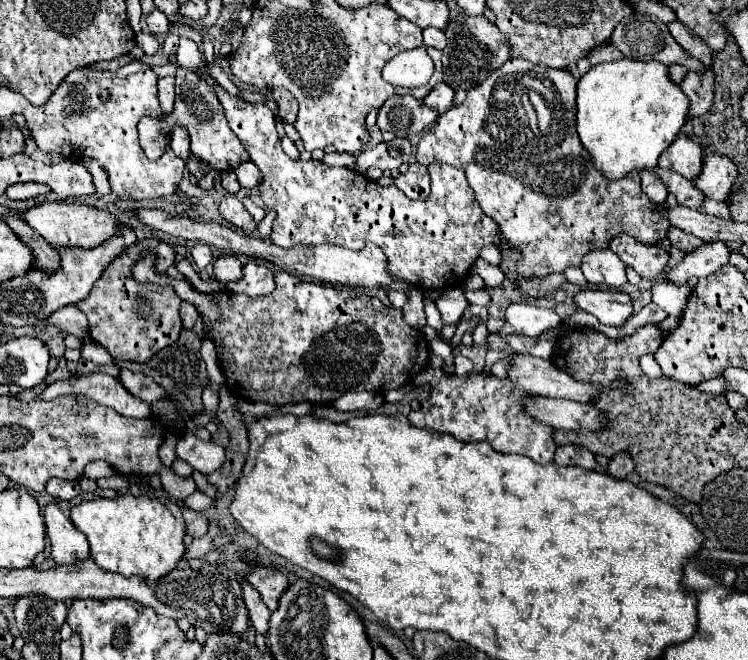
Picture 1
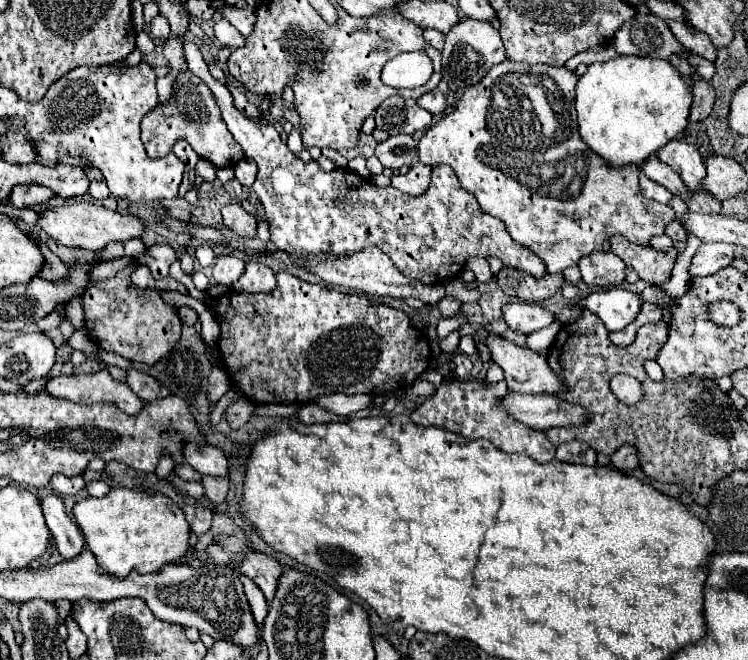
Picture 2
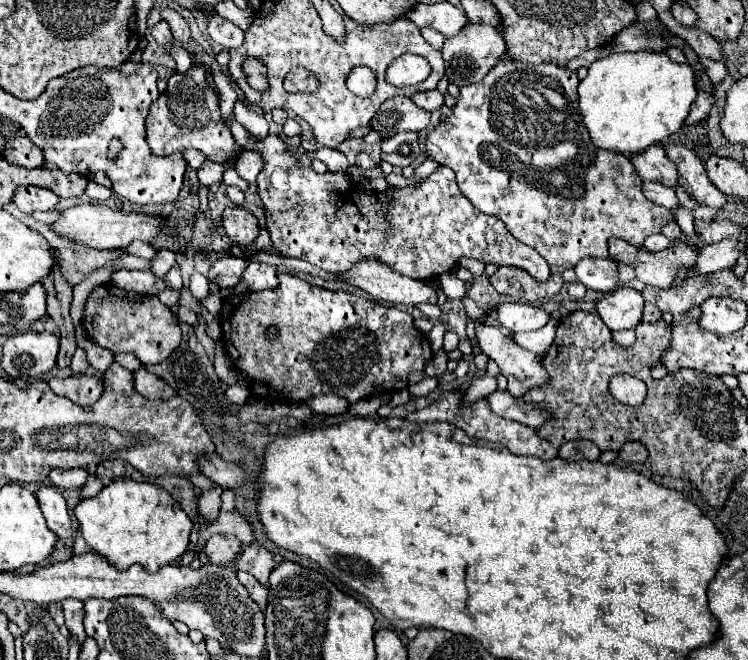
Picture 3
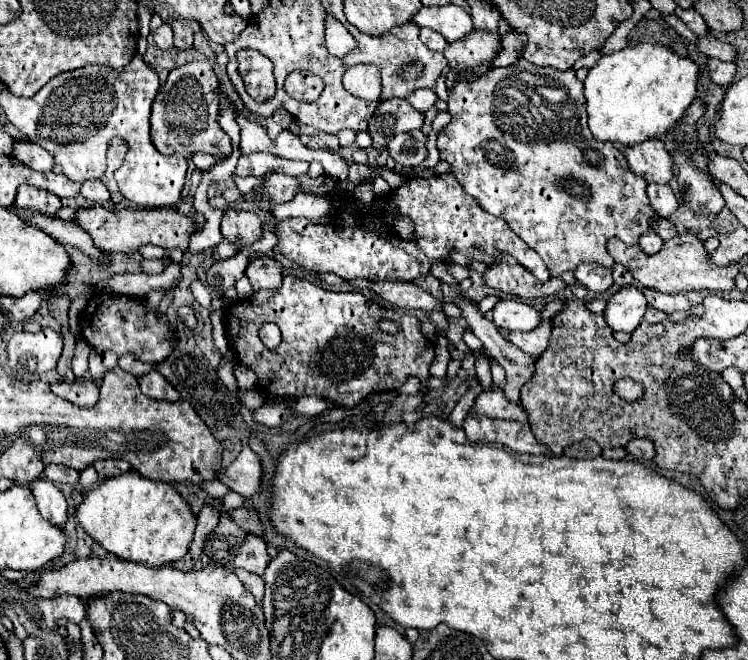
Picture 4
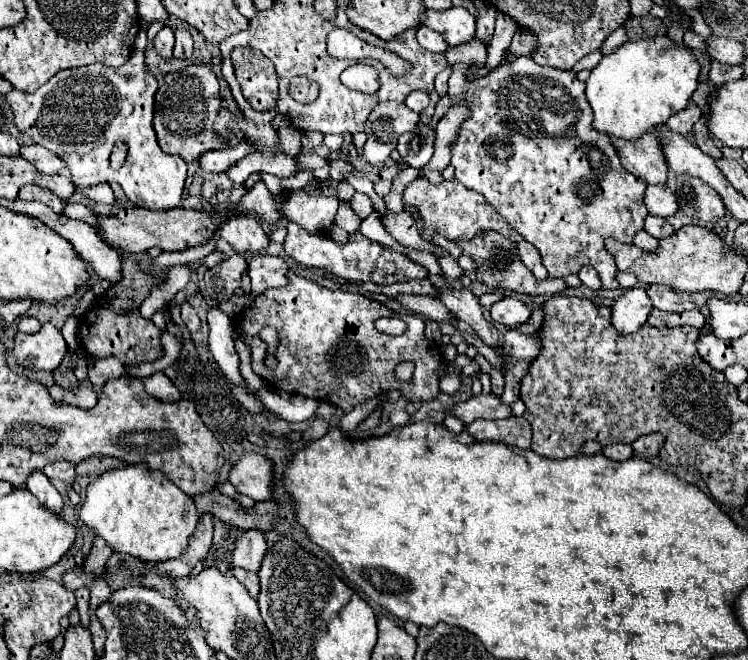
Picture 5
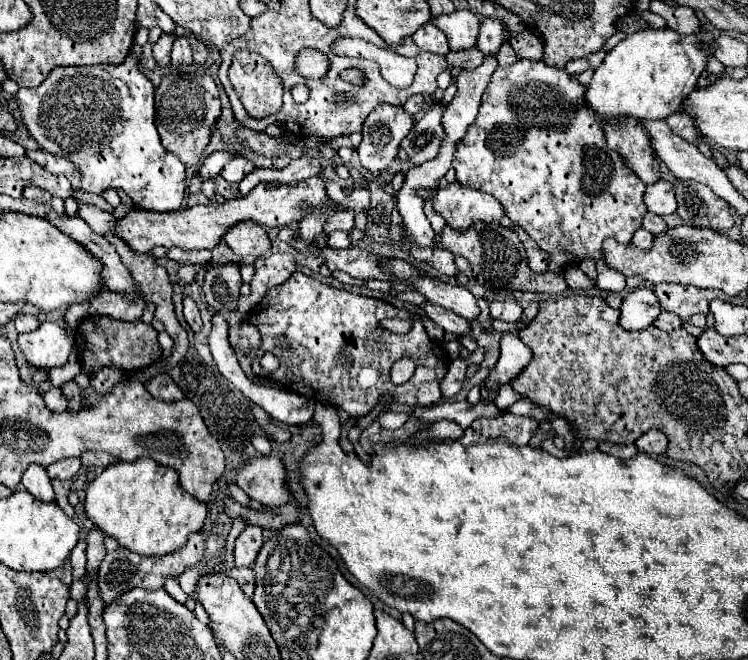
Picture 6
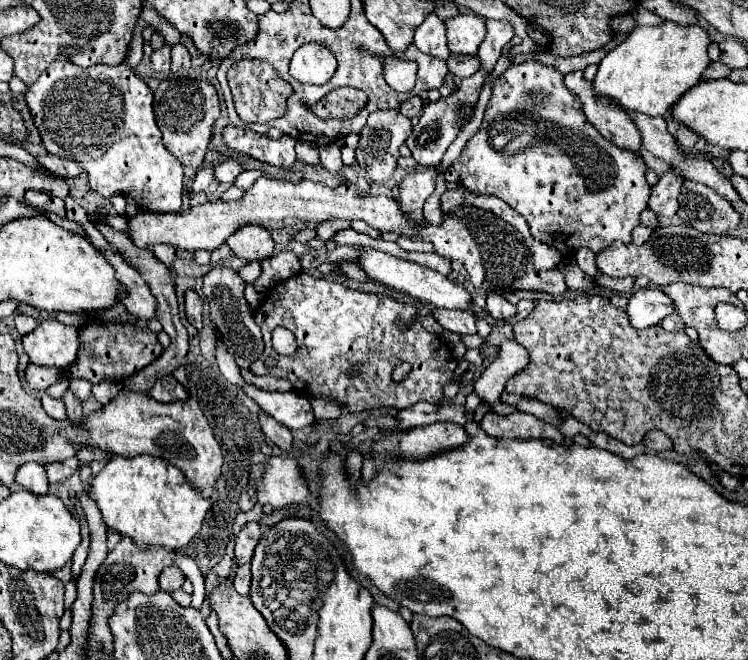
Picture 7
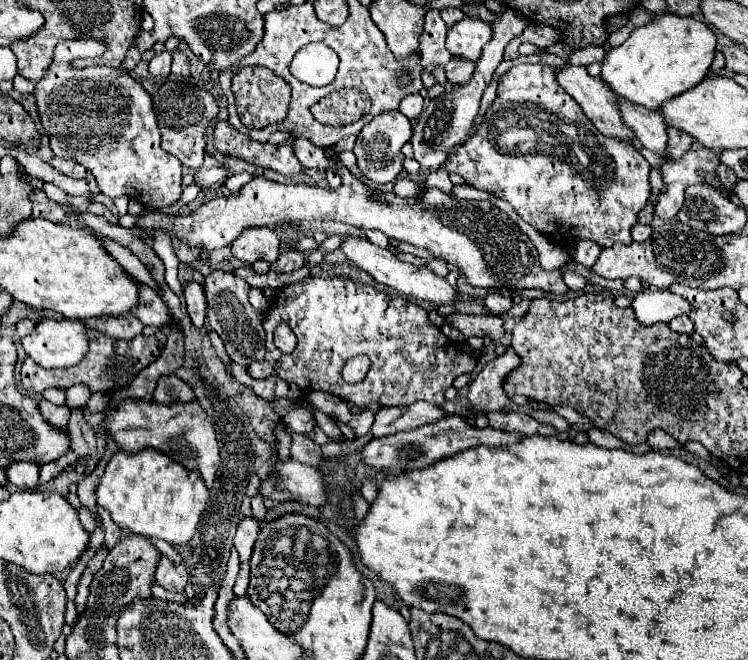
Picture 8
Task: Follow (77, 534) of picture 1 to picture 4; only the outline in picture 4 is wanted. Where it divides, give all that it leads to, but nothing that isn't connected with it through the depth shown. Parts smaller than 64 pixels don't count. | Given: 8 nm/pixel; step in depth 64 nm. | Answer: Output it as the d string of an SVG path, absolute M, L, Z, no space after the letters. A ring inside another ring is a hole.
M34 480L32 482L32 494L36 496L40 514L50 520L56 526L66 524L66 500L64 494L50 482L50 480Z

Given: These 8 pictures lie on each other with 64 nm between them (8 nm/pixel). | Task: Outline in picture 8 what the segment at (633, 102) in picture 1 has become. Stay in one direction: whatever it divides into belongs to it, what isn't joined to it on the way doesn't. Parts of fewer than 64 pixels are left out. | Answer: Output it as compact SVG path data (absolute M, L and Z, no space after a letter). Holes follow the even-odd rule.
M660 14L652 22L634 28L624 44L606 54L600 78L614 94L658 110L664 100L694 88L706 78L716 56L716 44L716 34L706 22L692 16Z

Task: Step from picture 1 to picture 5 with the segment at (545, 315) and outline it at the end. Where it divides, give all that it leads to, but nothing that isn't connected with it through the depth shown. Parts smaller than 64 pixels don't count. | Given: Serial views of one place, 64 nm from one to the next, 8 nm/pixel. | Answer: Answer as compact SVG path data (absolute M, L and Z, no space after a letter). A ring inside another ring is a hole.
M504 298L490 308L490 318L504 326L516 326L530 318L530 310L524 302L516 298Z

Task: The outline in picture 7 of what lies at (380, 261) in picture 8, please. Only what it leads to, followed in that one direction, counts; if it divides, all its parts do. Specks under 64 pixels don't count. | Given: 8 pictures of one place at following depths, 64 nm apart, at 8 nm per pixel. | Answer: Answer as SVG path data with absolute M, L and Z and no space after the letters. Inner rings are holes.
M360 248L360 256L358 256L358 264L360 268L370 276L370 280L374 282L380 282L384 286L390 286L394 290L400 290L400 292L406 292L410 294L412 298L416 300L422 300L422 302L428 302L432 306L438 306L438 308L454 308L454 310L466 310L468 304L472 302L470 294L460 288L458 284L450 282L446 276L430 270L430 268L424 268L416 262L410 262L410 260L402 260L402 258L396 258L392 254L386 254L386 252L380 252L376 248Z

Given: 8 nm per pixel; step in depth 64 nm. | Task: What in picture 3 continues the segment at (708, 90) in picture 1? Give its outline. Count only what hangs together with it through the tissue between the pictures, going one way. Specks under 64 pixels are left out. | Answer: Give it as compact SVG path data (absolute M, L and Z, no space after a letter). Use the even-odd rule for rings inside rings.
M698 92L698 98L696 98L696 102L692 104L686 122L688 122L688 124L694 124L694 122L700 122L702 118L706 118L708 112L710 112L710 108L712 108L712 104L714 104L714 98L712 98L710 94Z

